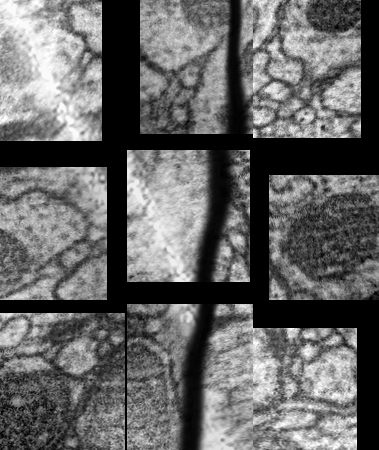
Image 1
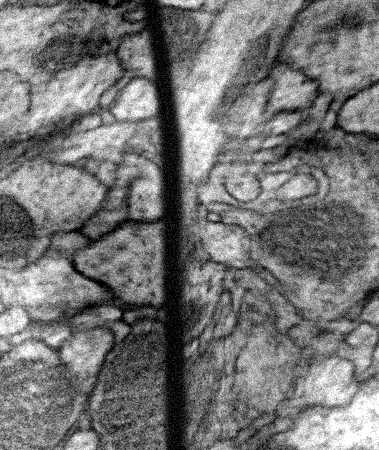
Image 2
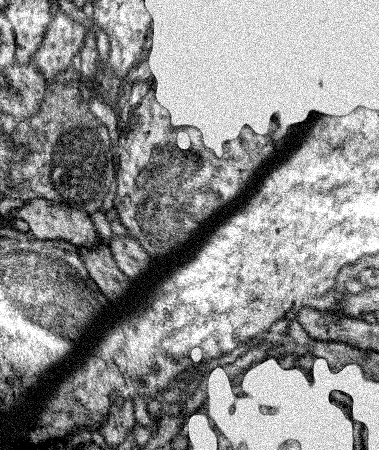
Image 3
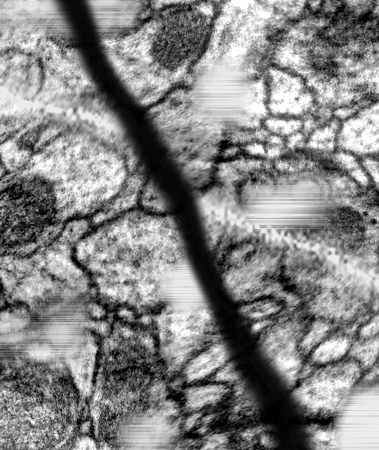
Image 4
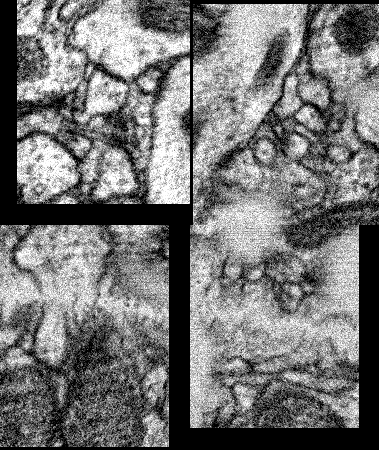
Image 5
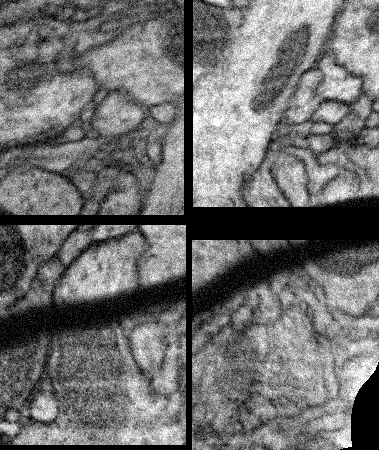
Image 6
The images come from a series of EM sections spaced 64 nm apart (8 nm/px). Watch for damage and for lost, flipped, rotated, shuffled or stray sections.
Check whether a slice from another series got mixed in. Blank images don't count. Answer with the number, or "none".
3

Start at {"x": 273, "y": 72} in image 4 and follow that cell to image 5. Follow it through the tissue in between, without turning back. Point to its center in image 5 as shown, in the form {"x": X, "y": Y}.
{"x": 311, "y": 89}

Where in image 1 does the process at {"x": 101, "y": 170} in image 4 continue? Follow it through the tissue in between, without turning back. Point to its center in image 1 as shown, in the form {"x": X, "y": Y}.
{"x": 0, "y": 248}

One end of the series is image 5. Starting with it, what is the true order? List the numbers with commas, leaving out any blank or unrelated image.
5, 1, 6, 2, 4

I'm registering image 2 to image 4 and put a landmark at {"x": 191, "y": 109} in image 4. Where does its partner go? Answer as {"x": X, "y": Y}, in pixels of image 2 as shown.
{"x": 192, "y": 112}

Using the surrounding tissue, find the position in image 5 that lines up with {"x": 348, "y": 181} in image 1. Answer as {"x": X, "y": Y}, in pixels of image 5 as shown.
{"x": 360, "y": 189}

